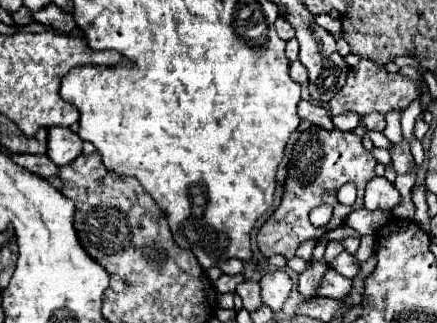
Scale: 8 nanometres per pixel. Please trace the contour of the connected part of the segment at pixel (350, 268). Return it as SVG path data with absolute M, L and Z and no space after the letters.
M341 251L331 263L331 269L335 269L337 273L341 273L343 277L355 277L359 273L359 263L355 263L355 257L349 255L347 251Z

